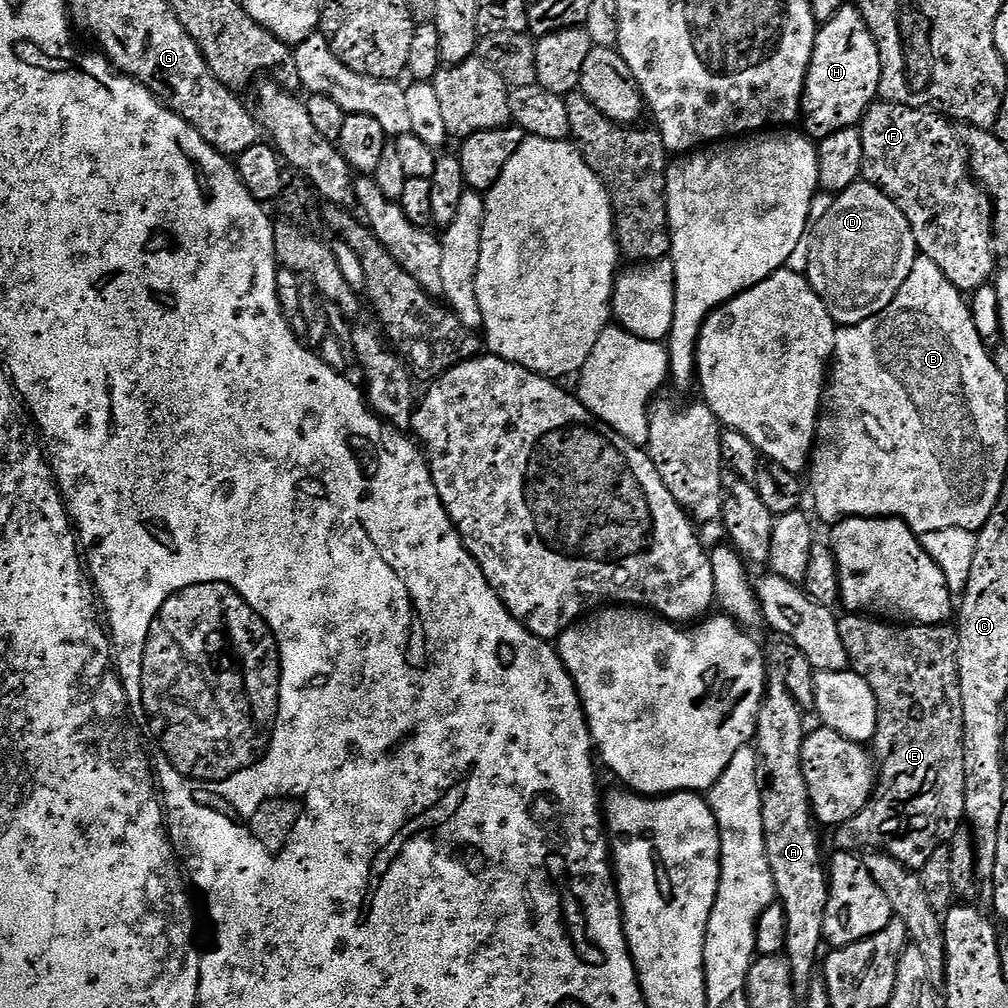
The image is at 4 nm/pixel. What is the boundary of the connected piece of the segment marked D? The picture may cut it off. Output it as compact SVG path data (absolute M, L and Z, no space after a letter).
M857 182L833 199L830 210L818 221L817 228L820 229L816 232L816 240L811 241L812 253L806 275L837 325L866 322L866 318L874 318L874 314L886 310L886 306L894 302L898 290L902 290L902 282L910 278L910 270L914 270L918 258L916 239L910 222L906 222L906 214L898 210L882 189L867 182Z

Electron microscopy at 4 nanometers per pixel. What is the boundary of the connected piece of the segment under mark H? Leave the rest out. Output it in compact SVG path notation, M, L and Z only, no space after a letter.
M855 6L838 9L836 17L816 33L814 54L804 83L803 131L819 142L843 128L856 128L869 106L877 103L881 74L880 51L860 11Z

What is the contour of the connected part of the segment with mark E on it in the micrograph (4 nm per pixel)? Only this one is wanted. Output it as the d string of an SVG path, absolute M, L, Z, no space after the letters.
M868 614L841 615L839 626L851 667L867 684L875 687L876 705L880 711L874 741L874 756L878 761L876 791L866 807L846 826L846 832L854 843L865 844L865 849L884 852L913 870L922 869L930 862L934 850L945 847L966 820L959 631L948 624L905 623L901 626Z

